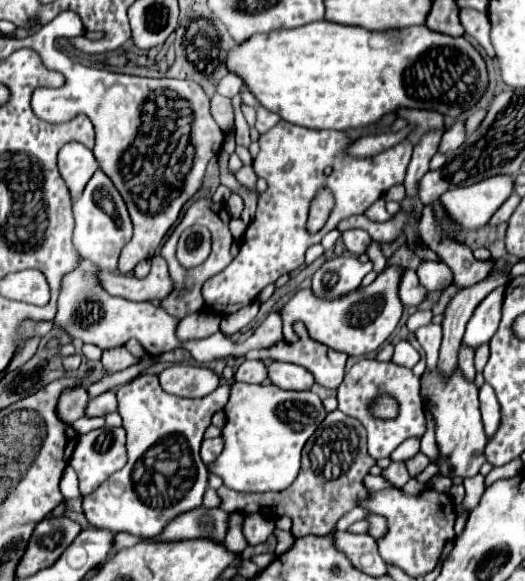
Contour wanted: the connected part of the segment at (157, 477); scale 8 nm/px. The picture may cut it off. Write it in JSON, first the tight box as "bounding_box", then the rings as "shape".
{"bounding_box":[82,374,230,538],"shape":[[[142,374],[120,386],[116,394],[118,414],[126,430],[128,462],[82,500],[82,510],[94,528],[152,538],[174,516],[202,504],[208,486],[208,466],[200,458],[200,444],[214,412],[226,406],[230,384],[222,382],[212,394],[188,400],[166,394],[158,384],[158,376]]]}

